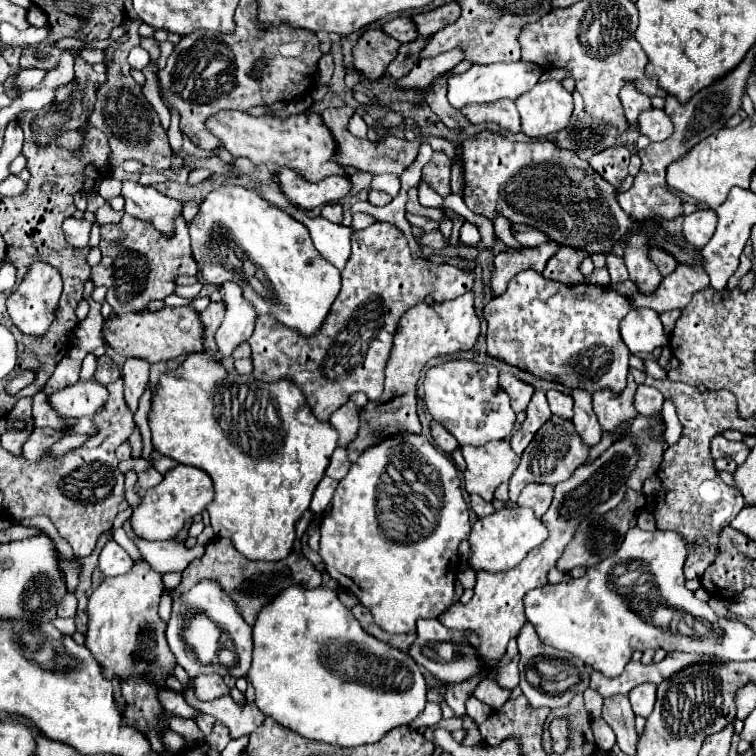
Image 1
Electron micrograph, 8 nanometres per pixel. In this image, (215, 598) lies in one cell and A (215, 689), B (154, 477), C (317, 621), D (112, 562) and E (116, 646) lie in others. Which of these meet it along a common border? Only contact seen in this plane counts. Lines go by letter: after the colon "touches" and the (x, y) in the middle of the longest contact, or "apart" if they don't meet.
A: touches (210, 674)
B: apart
C: touches (251, 652)
D: apart
E: touches (168, 644)

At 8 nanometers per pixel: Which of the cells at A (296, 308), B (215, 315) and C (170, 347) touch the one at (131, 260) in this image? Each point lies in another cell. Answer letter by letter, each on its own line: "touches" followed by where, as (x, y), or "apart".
A: touches (191, 249)
B: apart
C: touches (131, 311)

